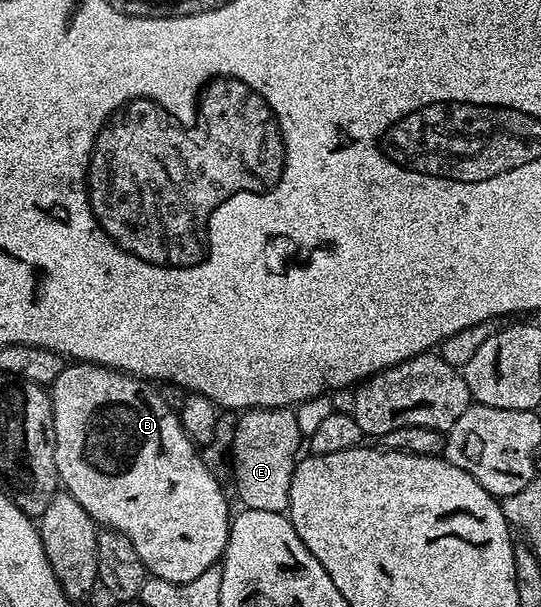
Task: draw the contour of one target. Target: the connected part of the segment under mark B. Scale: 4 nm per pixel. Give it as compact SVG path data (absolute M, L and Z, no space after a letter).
M75 361L64 366L63 372L49 387L55 430L55 460L60 484L76 499L81 509L85 509L85 513L91 515L96 524L113 531L120 531L125 537L129 537L129 541L133 541L133 549L137 549L137 557L154 578L184 583L193 581L193 577L201 577L205 569L216 566L222 560L223 550L227 548L227 534L231 528L232 516L227 515L227 499L223 496L224 484L217 482L211 470L207 468L200 448L187 435L176 408L171 408L159 396L159 391L155 387L158 386L137 375L128 375L126 371L114 371L111 367L98 367L95 363Z

